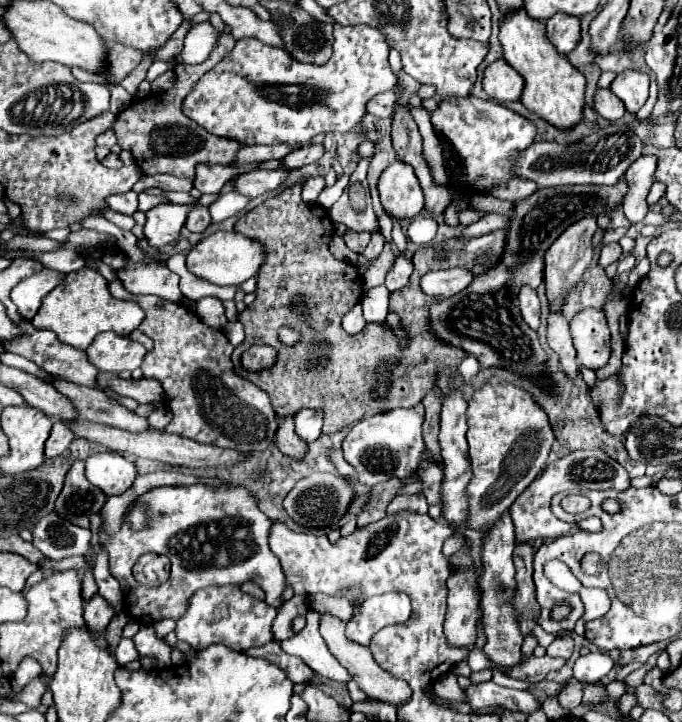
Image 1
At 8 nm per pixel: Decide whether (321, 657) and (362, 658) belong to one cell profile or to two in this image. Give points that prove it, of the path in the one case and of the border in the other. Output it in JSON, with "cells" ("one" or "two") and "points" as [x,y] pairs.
{"cells":"two","points":[[320,614],[320,635],[324,638],[332,655],[350,672],[352,680]]}

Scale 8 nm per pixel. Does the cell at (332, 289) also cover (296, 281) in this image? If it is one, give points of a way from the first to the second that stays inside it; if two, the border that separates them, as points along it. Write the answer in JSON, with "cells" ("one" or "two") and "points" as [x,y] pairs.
{"cells":"one","points":[[304,287]]}

